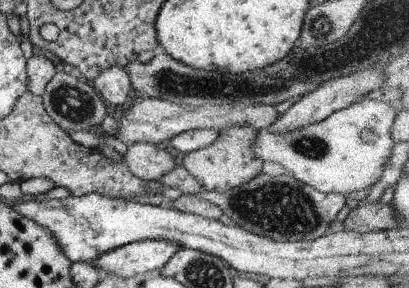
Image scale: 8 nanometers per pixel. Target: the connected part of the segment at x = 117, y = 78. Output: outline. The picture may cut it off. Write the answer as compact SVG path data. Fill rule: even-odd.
M118 66L101 71L89 84L112 111L121 110L126 96L133 94L127 73Z

